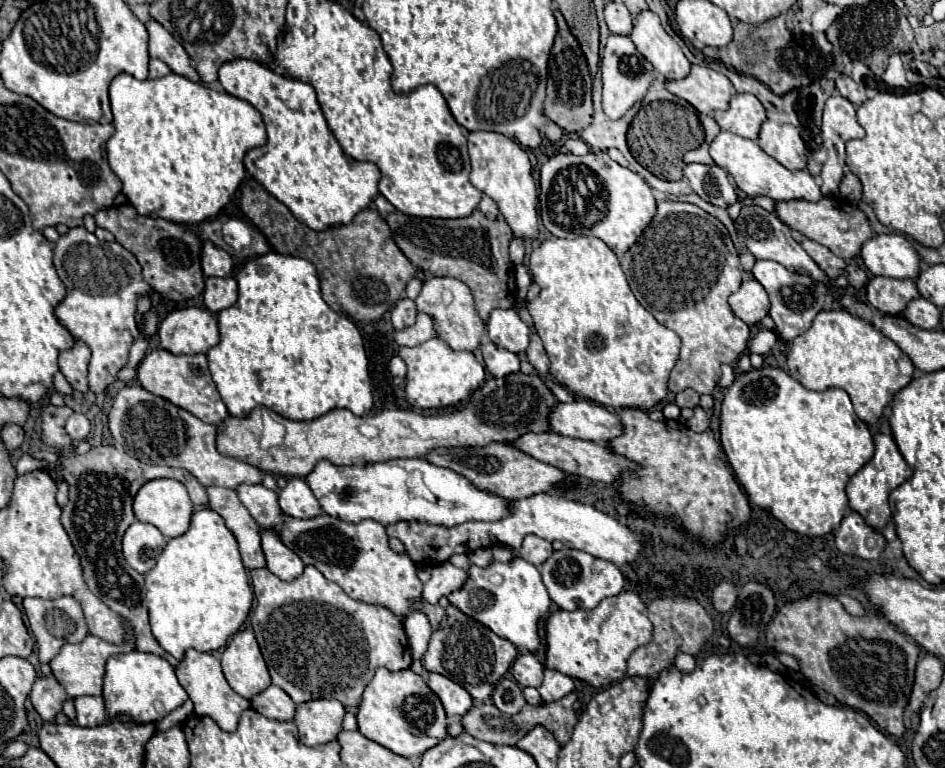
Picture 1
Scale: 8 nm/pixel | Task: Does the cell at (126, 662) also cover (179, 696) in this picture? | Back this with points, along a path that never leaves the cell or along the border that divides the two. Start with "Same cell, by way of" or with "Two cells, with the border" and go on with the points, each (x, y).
Same cell, by way of (129, 665), (144, 675), (168, 694)

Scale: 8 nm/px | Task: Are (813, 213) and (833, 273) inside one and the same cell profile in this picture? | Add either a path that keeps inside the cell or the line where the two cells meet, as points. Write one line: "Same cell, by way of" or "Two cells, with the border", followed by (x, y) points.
Two cells, with the border (792, 230), (802, 233), (811, 241), (825, 245), (837, 257), (842, 257), (846, 260)

